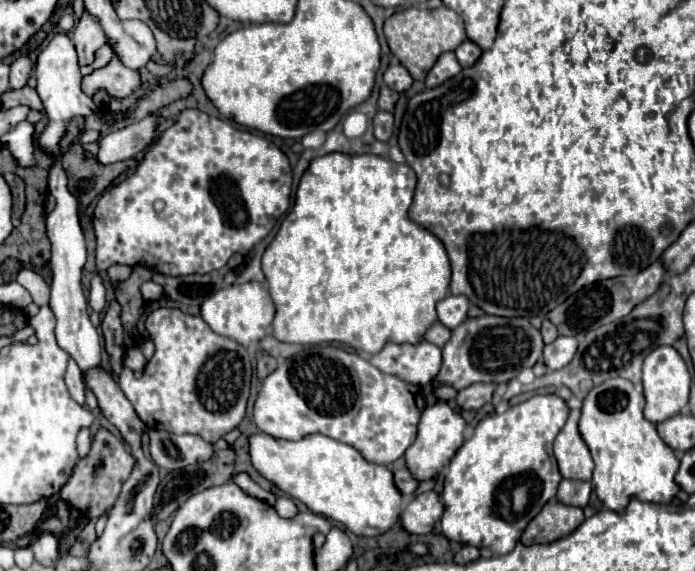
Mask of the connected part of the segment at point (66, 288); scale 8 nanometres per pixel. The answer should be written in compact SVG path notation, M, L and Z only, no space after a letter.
M54 163L48 175L50 195L56 197L58 205L52 213L46 215L46 233L52 243L52 291L50 291L50 307L56 315L56 341L62 349L66 349L82 371L100 365L100 335L88 317L88 303L82 289L82 269L86 263L86 241L78 219L78 201L66 187L66 173L60 163Z

